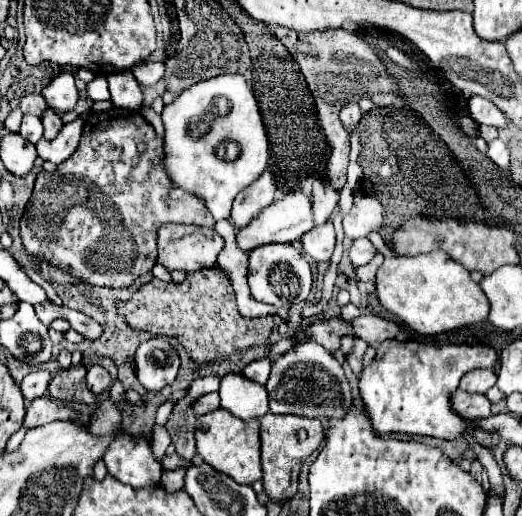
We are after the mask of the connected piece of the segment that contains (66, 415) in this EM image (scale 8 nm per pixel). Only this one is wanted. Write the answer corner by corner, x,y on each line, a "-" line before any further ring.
40,396
28,404
24,428
44,426
44,424
54,422
54,420
82,420
82,414
74,412
66,406
56,406
56,402
50,400
48,396

